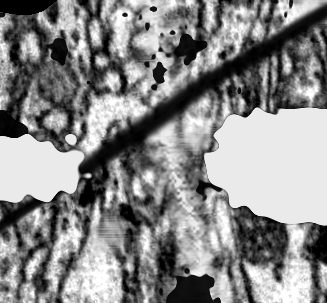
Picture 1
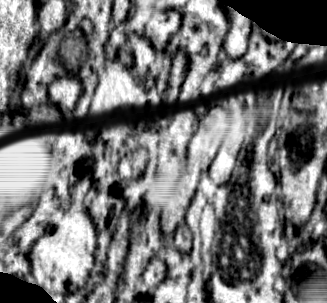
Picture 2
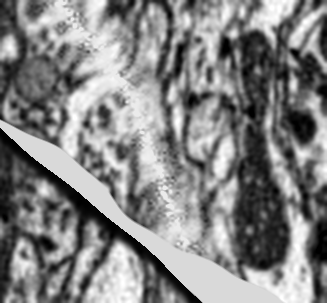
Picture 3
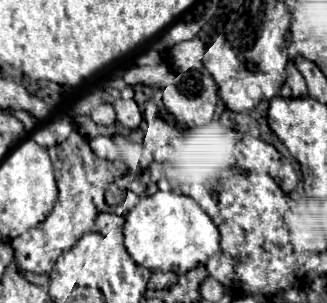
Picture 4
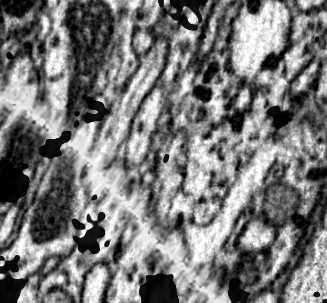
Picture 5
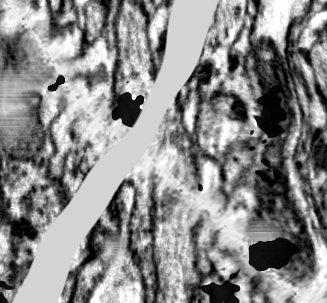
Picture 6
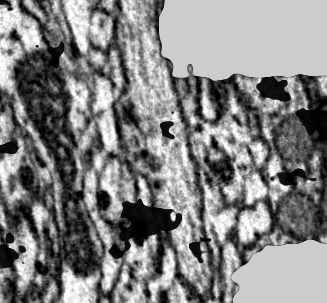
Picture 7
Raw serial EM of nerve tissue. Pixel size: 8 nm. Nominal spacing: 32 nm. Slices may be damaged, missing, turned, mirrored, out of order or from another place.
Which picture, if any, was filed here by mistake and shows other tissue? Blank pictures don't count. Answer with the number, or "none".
4

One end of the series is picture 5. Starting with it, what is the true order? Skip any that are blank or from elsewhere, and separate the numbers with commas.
5, 2, 1, 3, 6, 7

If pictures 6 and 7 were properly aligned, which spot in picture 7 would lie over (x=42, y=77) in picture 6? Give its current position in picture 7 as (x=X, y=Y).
(x=286, y=198)

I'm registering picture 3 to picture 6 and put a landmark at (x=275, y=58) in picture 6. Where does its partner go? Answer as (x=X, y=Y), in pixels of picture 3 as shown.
(x=266, y=55)

